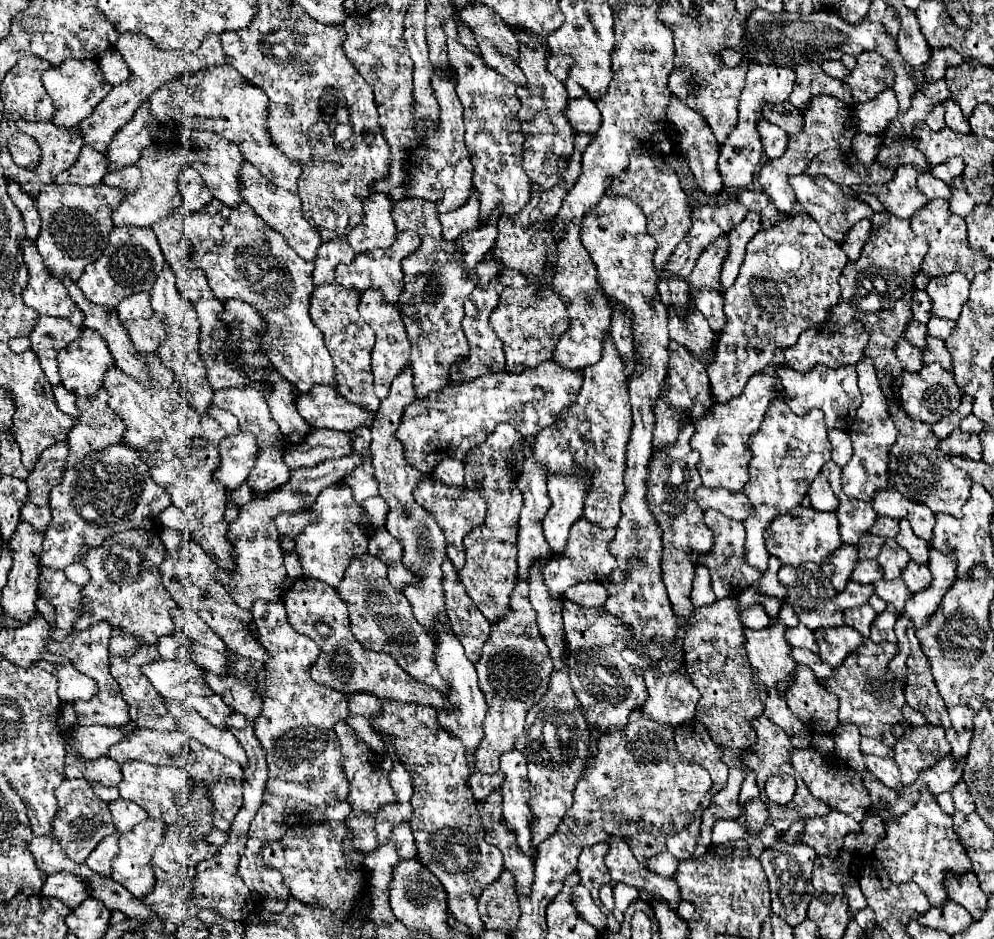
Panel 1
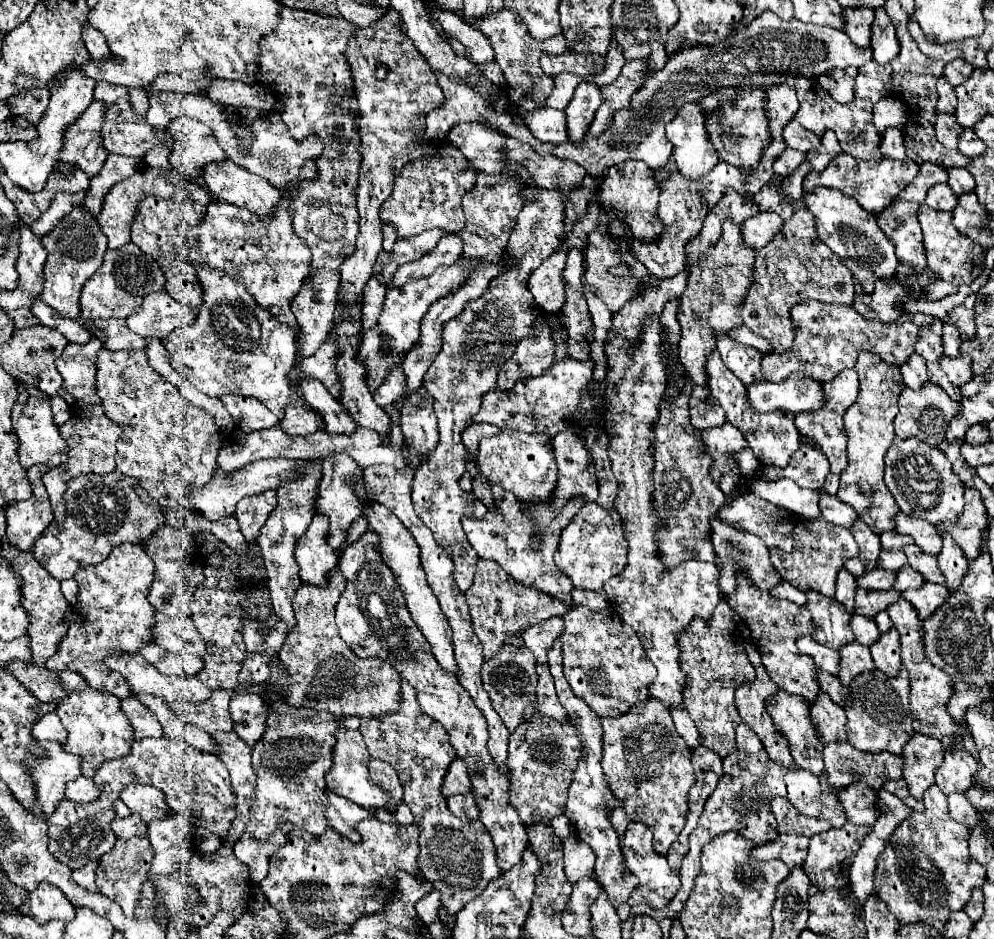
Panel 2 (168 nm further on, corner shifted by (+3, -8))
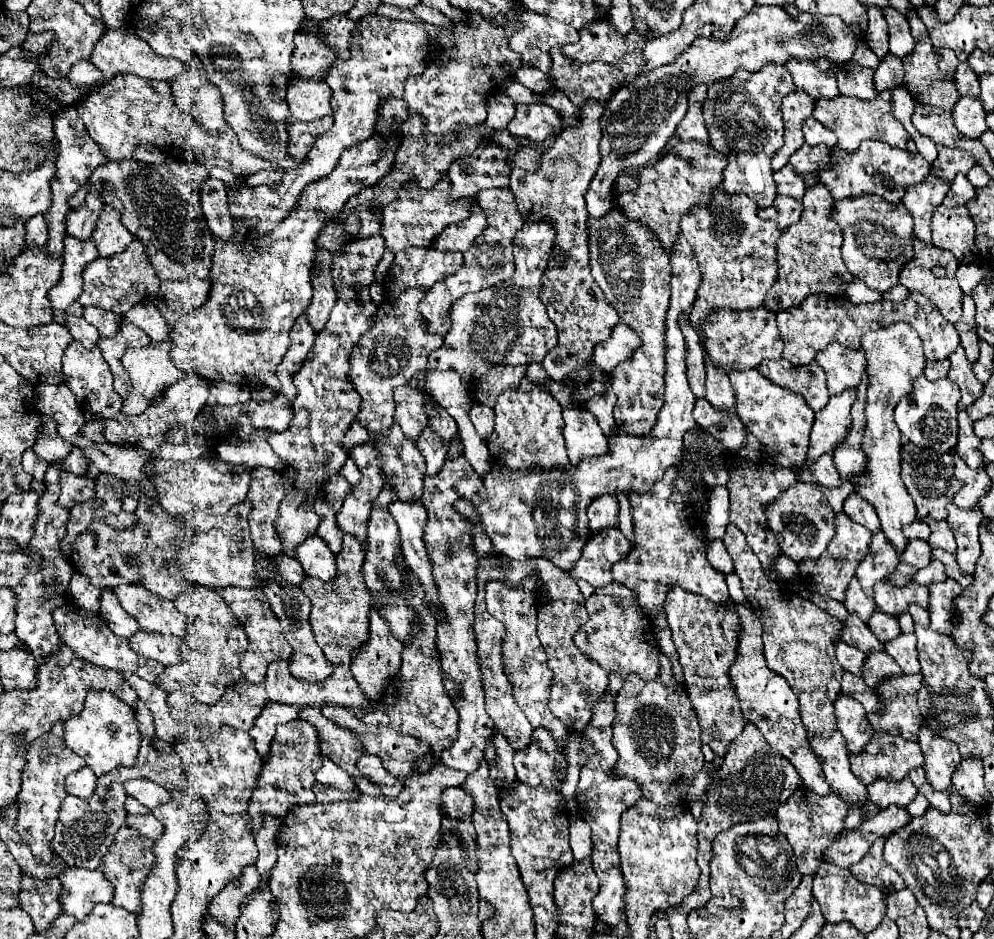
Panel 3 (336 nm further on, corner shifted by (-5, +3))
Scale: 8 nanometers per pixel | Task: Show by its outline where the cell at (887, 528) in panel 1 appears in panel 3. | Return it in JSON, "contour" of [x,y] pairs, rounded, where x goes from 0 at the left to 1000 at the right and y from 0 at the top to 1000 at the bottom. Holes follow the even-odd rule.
{"contour":[[[920,555],[920,557],[909,561],[909,572],[911,574],[930,574],[930,576],[934,576],[934,570],[936,570],[936,561],[930,555]]]}

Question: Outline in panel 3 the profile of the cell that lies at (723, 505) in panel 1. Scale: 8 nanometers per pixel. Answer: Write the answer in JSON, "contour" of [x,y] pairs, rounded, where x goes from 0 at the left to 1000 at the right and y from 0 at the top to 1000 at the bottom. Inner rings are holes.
{"contour":[[[807,512],[799,514],[785,527],[785,531],[777,534],[773,540],[769,540],[773,561],[781,570],[787,589],[797,593],[799,597],[807,595],[823,595],[827,587],[831,585],[833,576],[839,572],[839,544],[829,531],[829,527],[823,523],[823,519],[811,517]]]}

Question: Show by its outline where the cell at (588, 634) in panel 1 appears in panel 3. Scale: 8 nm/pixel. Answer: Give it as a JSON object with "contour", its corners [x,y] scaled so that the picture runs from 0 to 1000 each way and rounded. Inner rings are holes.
{"contour":[[[614,621],[598,629],[594,638],[590,638],[590,649],[594,659],[579,672],[577,683],[579,689],[596,704],[604,706],[612,715],[612,719],[628,719],[628,725],[640,717],[646,723],[660,723],[664,715],[664,691],[658,681],[656,659],[648,653],[648,649],[638,640],[638,632],[630,627],[626,621]]]}

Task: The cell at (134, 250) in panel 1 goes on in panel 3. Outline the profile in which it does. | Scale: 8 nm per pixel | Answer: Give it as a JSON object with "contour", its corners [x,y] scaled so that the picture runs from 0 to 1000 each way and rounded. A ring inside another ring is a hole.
{"contour":[[[135,255],[127,263],[127,267],[123,267],[121,272],[113,272],[113,274],[105,276],[105,284],[101,284],[101,274],[97,278],[93,278],[82,289],[82,297],[85,297],[85,310],[78,316],[78,321],[80,323],[89,321],[87,325],[109,329],[109,331],[115,331],[119,335],[129,333],[137,323],[141,323],[145,316],[157,312],[161,306],[161,297],[157,293],[157,286],[153,284],[141,255]]]}

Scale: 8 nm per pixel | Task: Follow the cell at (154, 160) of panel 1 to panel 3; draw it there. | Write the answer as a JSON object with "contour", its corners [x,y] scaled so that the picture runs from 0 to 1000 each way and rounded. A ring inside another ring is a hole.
{"contour":[[[111,218],[105,220],[93,252],[95,252],[95,259],[99,263],[101,274],[123,269],[127,265],[127,261],[135,255],[135,250],[125,242],[123,229]]]}

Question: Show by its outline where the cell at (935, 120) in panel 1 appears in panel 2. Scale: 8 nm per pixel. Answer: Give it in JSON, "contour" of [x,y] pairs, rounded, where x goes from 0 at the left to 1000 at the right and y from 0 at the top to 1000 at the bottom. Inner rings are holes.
{"contour":[[[944,121],[942,128],[942,147],[952,158],[964,158],[964,147],[968,145],[970,136],[962,130],[958,121]]]}

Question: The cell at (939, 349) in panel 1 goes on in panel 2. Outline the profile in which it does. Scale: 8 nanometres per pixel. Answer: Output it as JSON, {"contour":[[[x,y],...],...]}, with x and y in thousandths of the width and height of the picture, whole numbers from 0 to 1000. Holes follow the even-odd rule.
{"contour":[[[972,377],[972,379],[966,379],[966,381],[952,381],[946,383],[946,392],[952,396],[952,400],[956,403],[958,409],[962,411],[970,411],[972,407],[978,405],[978,381]]]}

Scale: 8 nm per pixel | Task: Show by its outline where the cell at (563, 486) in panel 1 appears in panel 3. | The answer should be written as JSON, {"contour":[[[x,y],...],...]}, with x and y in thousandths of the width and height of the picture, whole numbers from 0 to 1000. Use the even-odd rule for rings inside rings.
{"contour":[[[586,433],[569,436],[567,450],[567,465],[573,493],[584,493],[584,489],[594,489],[612,480],[612,468],[608,465],[600,444],[594,438]]]}

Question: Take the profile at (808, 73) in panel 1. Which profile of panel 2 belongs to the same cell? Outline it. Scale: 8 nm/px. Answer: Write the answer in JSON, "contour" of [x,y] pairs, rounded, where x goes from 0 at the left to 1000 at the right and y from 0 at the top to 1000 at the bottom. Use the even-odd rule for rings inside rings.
{"contour":[[[803,83],[801,85],[801,98],[805,106],[805,117],[801,119],[799,128],[805,130],[811,138],[827,145],[831,138],[841,141],[841,147],[847,155],[847,162],[857,164],[863,170],[887,170],[889,164],[883,162],[885,155],[885,141],[877,132],[877,109],[861,104],[855,111],[843,111],[837,106],[837,102],[825,94],[825,89],[817,83]]]}

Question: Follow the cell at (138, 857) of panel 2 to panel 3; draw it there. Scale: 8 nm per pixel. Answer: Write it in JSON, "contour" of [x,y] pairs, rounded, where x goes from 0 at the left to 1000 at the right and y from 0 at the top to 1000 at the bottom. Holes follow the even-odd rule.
{"contour":[[[121,881],[113,900],[109,902],[109,908],[103,915],[103,928],[115,942],[113,962],[137,974],[141,972],[141,945],[145,942],[145,936],[153,925],[153,902],[155,902],[153,894],[141,889],[139,885],[133,885],[131,881]]]}

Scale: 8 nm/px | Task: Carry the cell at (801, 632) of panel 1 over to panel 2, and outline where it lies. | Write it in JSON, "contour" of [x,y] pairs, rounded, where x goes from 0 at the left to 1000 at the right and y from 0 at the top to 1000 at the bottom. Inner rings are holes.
{"contour":[[[807,677],[807,679],[803,682],[803,690],[805,690],[805,694],[817,699],[819,705],[821,705],[821,709],[823,709],[825,714],[829,714],[829,716],[833,716],[833,718],[839,718],[839,720],[843,718],[845,696],[843,696],[841,692],[835,692],[835,690],[827,688],[825,684],[821,684],[821,682],[815,679],[815,677]]]}

